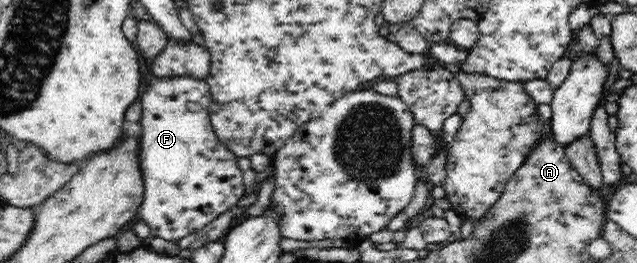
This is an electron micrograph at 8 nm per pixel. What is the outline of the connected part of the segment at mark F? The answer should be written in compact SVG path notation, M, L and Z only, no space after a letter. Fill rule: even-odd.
M181 76L173 79L160 80L159 78L154 77L150 80L149 88L145 88L145 92L141 94L141 97L138 100L143 107L142 116L139 120L142 126L142 134L139 138L140 145L138 146L138 153L144 182L143 202L138 208L138 211L139 216L142 218L141 220L144 220L149 225L150 234L159 236L159 238L163 238L163 240L175 240L175 242L177 242L184 236L187 236L196 230L201 230L204 226L213 222L217 216L221 216L223 212L227 212L227 210L231 210L231 208L237 206L237 202L239 202L241 198L244 198L243 194L245 194L245 187L243 187L243 172L238 166L238 156L235 156L235 154L233 154L233 152L219 140L210 121L209 106L212 104L210 95L209 85L205 79L199 80L198 78Z

